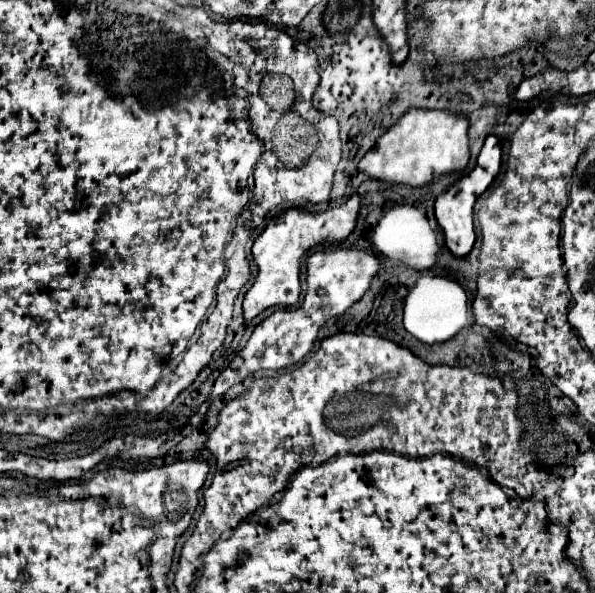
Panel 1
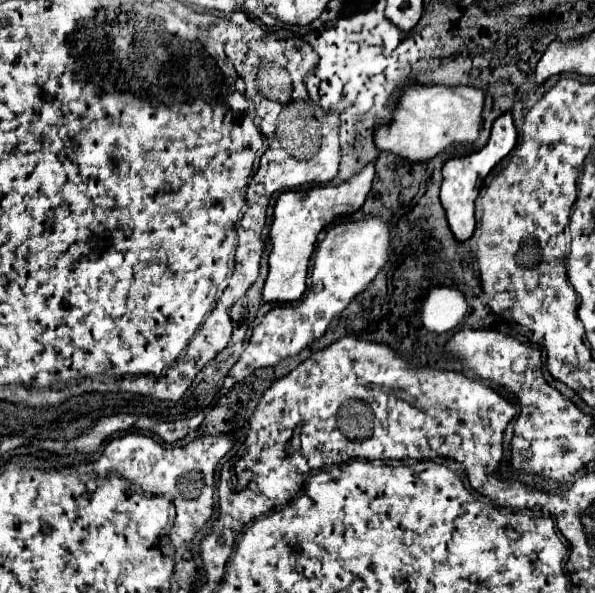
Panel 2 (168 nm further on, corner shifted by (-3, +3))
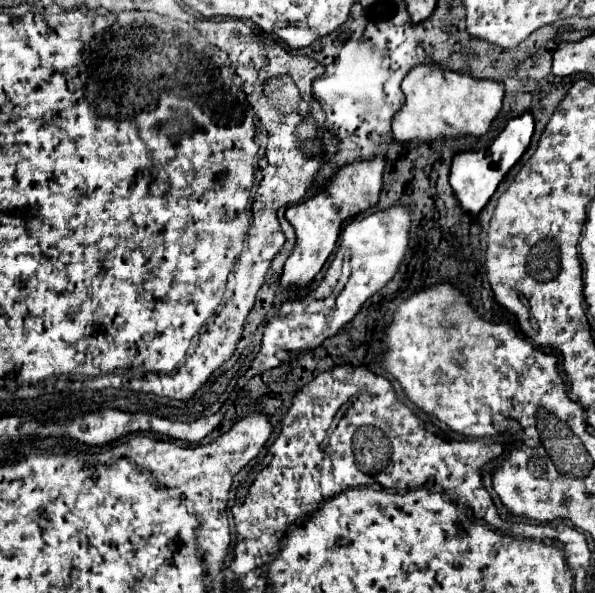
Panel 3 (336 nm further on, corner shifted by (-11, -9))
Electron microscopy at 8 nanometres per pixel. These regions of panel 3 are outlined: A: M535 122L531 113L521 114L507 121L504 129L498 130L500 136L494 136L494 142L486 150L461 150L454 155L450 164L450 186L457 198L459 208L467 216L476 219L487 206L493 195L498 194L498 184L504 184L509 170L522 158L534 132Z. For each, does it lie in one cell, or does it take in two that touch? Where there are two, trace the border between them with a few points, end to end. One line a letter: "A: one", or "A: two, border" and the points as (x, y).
A: one

